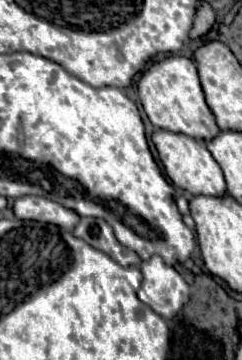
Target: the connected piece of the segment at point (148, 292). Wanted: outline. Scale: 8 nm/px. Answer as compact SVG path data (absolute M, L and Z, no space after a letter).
M159 256L143 262L141 272L141 296L145 296L141 300L165 320L175 318L179 310L189 302L189 284Z

